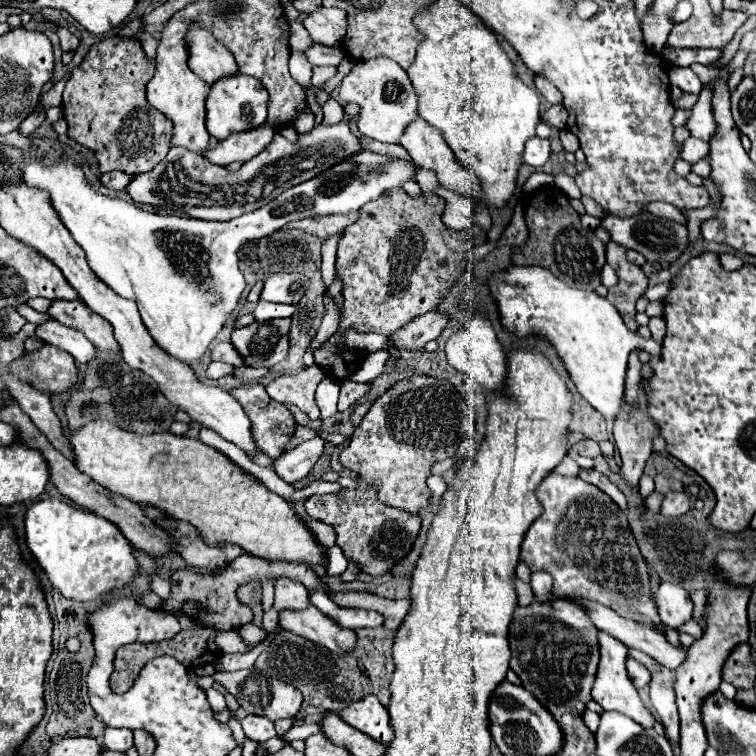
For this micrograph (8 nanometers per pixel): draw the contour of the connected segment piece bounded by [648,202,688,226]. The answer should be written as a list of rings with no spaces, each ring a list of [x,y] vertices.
[[[652,202],[652,204],[648,204],[648,212],[656,214],[656,216],[662,216],[662,218],[670,218],[670,220],[680,222],[680,224],[684,224],[684,226],[688,224],[686,216],[684,216],[680,210],[676,210],[674,206],[666,204],[666,202]]]

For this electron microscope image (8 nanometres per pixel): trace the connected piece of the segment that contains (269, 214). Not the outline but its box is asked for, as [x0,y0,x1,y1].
[22,150,418,366]

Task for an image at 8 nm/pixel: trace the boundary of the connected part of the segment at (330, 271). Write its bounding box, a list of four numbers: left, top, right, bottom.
[322,232,342,288]

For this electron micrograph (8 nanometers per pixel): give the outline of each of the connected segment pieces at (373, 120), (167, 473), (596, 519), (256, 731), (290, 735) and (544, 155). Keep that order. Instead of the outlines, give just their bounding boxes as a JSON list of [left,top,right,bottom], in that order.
[[340,58,418,144],[70,420,326,564],[522,476,658,624],[242,714,276,742],[282,724,322,742],[524,138,550,166]]

